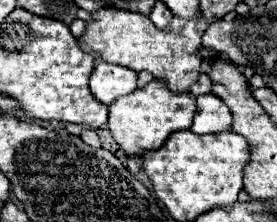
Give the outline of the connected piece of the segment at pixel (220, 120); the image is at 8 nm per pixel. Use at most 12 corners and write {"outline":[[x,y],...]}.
{"outline":[[215,94],[195,98],[191,130],[217,134],[231,130],[231,110]]}

